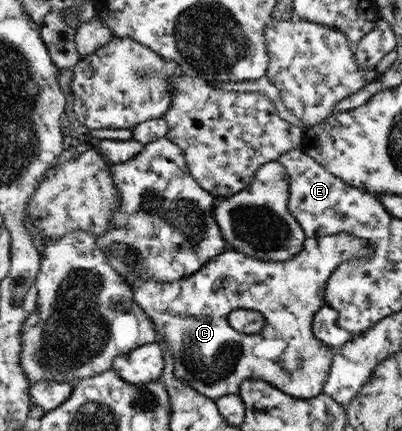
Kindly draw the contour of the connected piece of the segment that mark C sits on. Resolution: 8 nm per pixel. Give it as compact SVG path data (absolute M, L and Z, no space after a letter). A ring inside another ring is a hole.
M340 232L339 234L334 234L333 236L306 238L305 246L303 246L301 254L299 254L297 258L275 263L257 260L255 257L247 256L247 253L235 252L227 249L223 255L219 255L217 258L215 258L215 260L211 260L211 262L207 262L207 264L205 264L205 266L203 266L203 268L201 268L197 274L175 282L154 280L153 277L147 273L147 271L141 271L141 263L137 263L137 265L135 265L135 258L140 258L140 256L134 252L132 245L125 242L116 242L112 248L110 248L109 256L111 255L119 258L119 260L123 260L123 262L129 266L129 270L133 272L133 276L136 278L136 282L134 282L136 299L138 300L138 303L141 304L142 307L145 308L146 311L152 316L157 332L156 342L160 345L162 345L162 342L164 342L164 346L167 346L171 355L175 357L175 364L173 364L173 372L175 373L175 377L177 377L179 380L183 380L183 383L187 383L189 387L193 388L193 391L197 391L197 393L201 394L202 396L215 401L216 399L220 399L228 395L238 394L241 391L243 380L247 379L265 380L265 382L275 386L275 388L281 390L283 393L297 399L314 399L315 396L322 395L325 391L326 380L330 377L330 372L333 368L334 356L337 354L337 349L332 349L330 346L323 344L323 341L320 341L318 337L314 335L312 327L314 316L317 314L317 312L319 312L322 306L326 304L325 292L327 282L333 272L337 270L338 264L346 263L351 259L358 259L359 257L372 257L374 254L372 254L372 250L370 250L369 240L364 240L364 238L359 236L353 236L349 232ZM239 309L259 311L265 319L265 326L263 327L263 330L257 334L253 334L252 336L237 332L230 325L229 316L231 315L231 312L238 311Z

